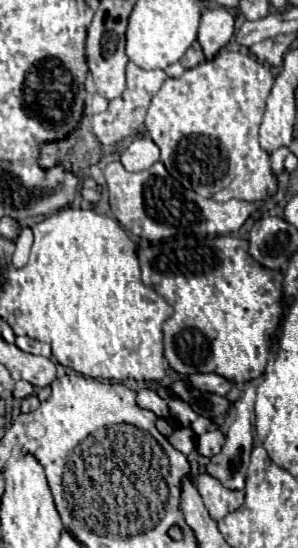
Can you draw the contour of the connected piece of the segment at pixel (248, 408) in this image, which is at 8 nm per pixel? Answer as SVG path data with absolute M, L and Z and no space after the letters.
M259 381L241 385L243 395L235 403L235 423L227 431L227 441L221 453L211 457L211 465L207 465L207 473L221 481L225 489L239 491L245 487L245 473L249 467L249 455L253 447L251 415L257 383Z

